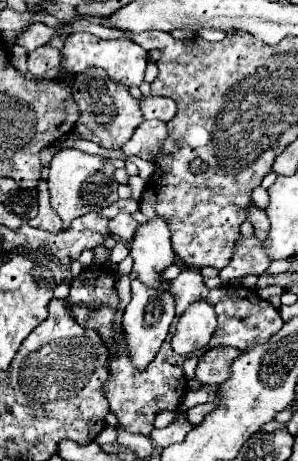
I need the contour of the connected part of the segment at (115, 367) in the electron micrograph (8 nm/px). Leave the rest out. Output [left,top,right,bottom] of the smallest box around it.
[104,324,186,436]

